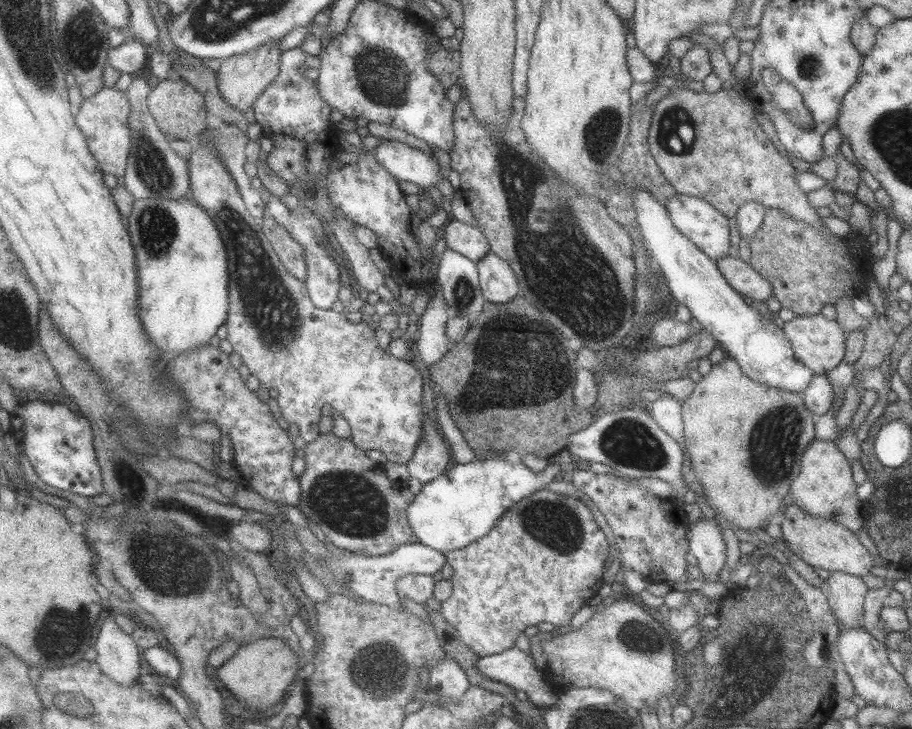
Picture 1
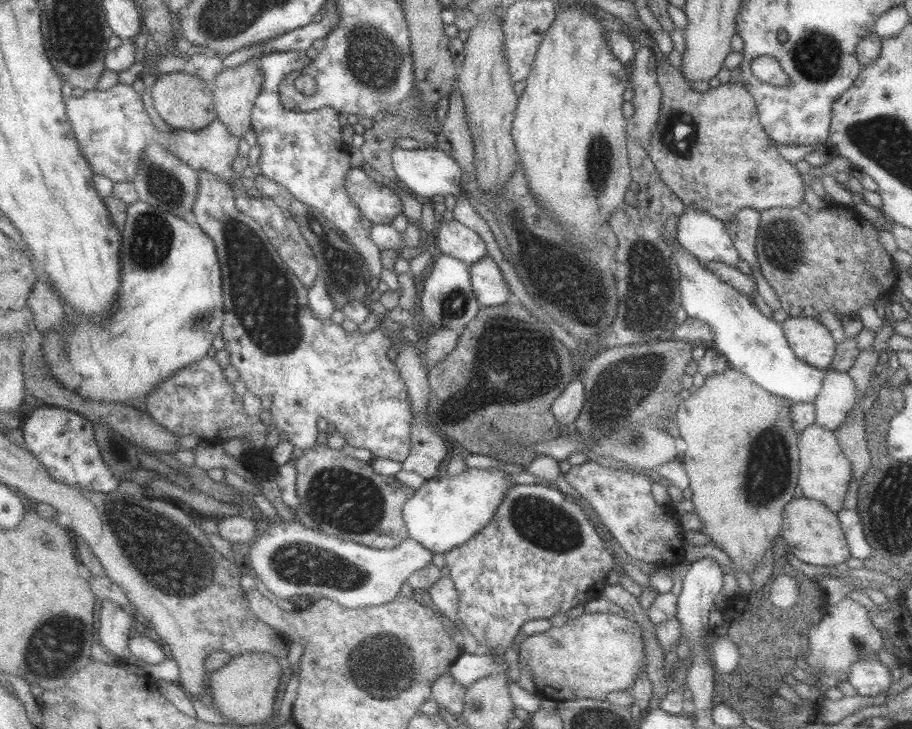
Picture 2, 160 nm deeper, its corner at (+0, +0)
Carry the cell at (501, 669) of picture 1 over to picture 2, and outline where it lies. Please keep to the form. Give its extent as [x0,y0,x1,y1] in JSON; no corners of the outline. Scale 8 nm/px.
[447,653,507,688]

